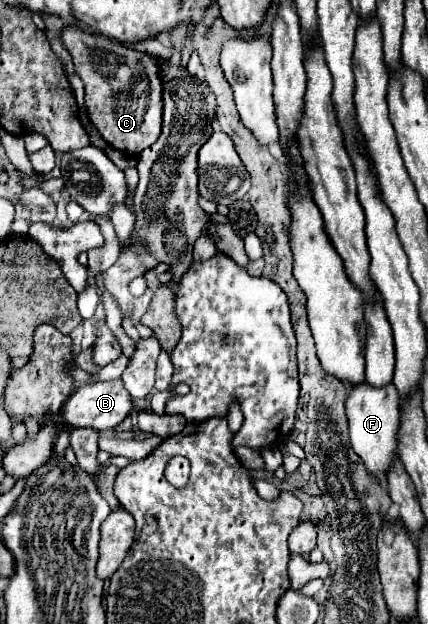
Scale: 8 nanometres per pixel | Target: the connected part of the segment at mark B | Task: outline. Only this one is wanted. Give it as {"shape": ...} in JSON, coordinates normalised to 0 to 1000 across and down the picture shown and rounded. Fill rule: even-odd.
{"shape":[[[285,609],[262,612],[220,612],[192,619],[187,625],[168,628],[145,654],[145,670],[159,683],[192,683],[192,686],[224,686],[224,689],[262,689],[271,686],[313,654],[308,635],[294,628]]]}

